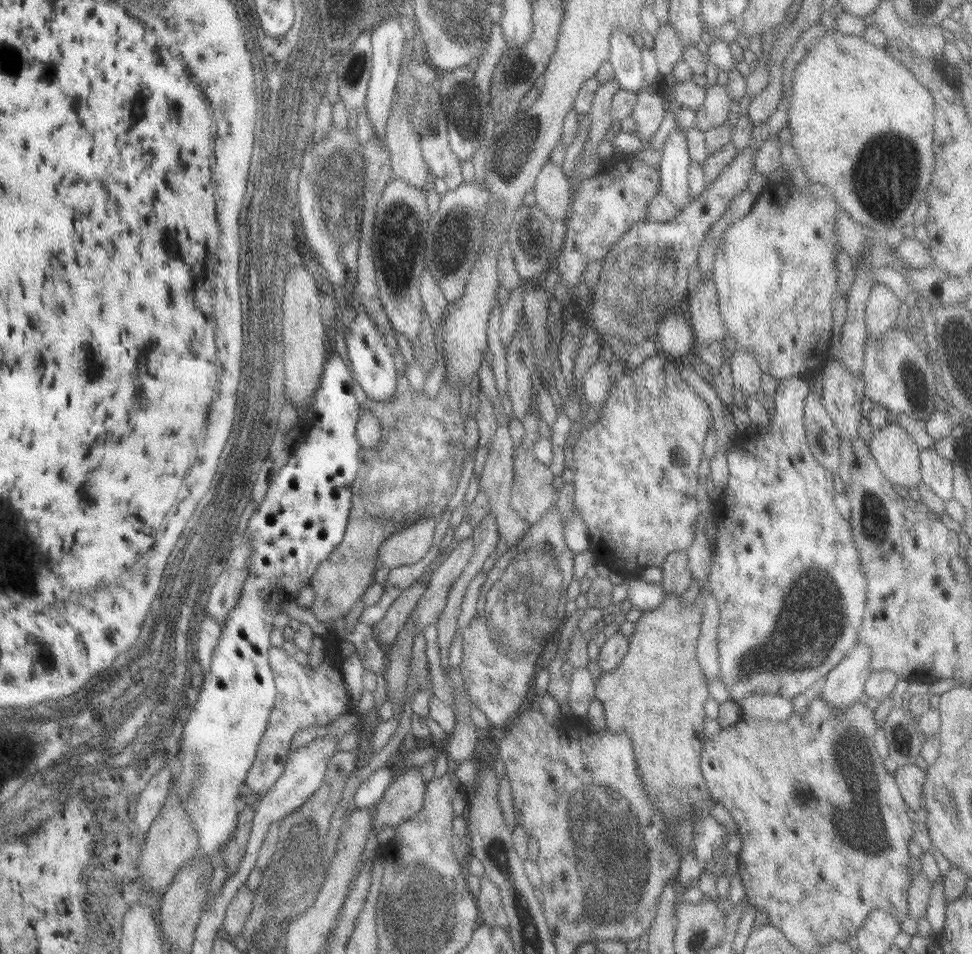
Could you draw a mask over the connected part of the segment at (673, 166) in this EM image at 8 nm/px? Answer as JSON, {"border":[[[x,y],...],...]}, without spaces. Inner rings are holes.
{"border":[[[679,125],[665,138],[661,150],[661,159],[656,166],[660,191],[679,211],[692,197],[687,188],[687,171],[690,164],[686,150],[684,129]]]}

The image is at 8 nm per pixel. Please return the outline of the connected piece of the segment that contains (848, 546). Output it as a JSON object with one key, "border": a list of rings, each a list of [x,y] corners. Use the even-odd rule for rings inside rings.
{"border":[[[791,375],[791,377],[787,377],[785,379],[781,379],[777,381],[776,389],[773,397],[773,412],[769,415],[769,425],[767,425],[767,429],[761,433],[761,436],[757,436],[757,446],[755,446],[755,458],[759,460],[759,456],[763,456],[761,454],[761,450],[759,448],[769,448],[769,466],[765,466],[765,464],[761,464],[761,460],[759,460],[759,466],[761,468],[755,468],[753,472],[755,472],[755,476],[753,476],[753,482],[749,484],[749,482],[741,482],[739,480],[739,484],[735,482],[735,510],[733,510],[733,474],[731,474],[731,468],[733,468],[733,462],[727,462],[727,470],[729,471],[729,476],[727,476],[726,487],[723,487],[721,490],[721,526],[716,528],[716,534],[714,537],[714,552],[713,556],[711,556],[711,564],[710,570],[708,572],[708,583],[709,583],[709,592],[711,597],[717,601],[718,607],[718,626],[716,631],[716,639],[717,639],[717,660],[718,660],[718,677],[729,691],[729,699],[733,702],[739,702],[741,697],[747,697],[749,693],[759,693],[759,695],[779,695],[788,701],[791,698],[801,694],[803,691],[807,691],[810,688],[817,688],[823,682],[823,679],[826,678],[826,674],[831,668],[833,668],[852,648],[855,643],[855,634],[857,634],[857,630],[861,627],[861,622],[863,619],[863,614],[865,613],[865,576],[863,576],[863,570],[861,570],[861,563],[859,563],[859,554],[857,554],[857,550],[855,550],[855,546],[853,546],[853,536],[851,536],[851,528],[849,528],[849,522],[847,520],[843,520],[839,514],[837,514],[837,510],[835,510],[835,506],[833,506],[833,496],[836,495],[834,488],[832,486],[832,476],[831,472],[828,472],[826,468],[823,468],[815,461],[815,457],[811,454],[811,451],[808,447],[808,442],[804,433],[804,424],[802,419],[802,408],[803,403],[805,402],[805,397],[807,397],[807,393],[809,392],[809,386],[805,378],[801,378],[799,376]]]}

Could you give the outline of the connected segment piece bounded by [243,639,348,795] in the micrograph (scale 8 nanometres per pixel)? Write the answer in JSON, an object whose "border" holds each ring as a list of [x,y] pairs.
{"border":[[[336,639],[332,646],[327,646],[323,661],[315,669],[297,664],[295,658],[287,655],[281,647],[269,647],[267,650],[267,662],[273,673],[273,685],[276,693],[272,709],[267,717],[265,730],[257,743],[257,749],[255,749],[255,759],[243,781],[243,784],[251,792],[261,795],[281,775],[295,731],[317,725],[325,726],[337,719],[340,714],[348,712],[345,710],[347,693],[345,693],[345,685],[343,685],[343,678],[339,671],[341,660],[337,655],[338,641],[339,639]]]}

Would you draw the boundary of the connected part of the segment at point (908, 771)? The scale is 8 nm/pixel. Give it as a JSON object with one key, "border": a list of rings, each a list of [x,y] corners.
{"border":[[[907,764],[902,768],[896,768],[894,773],[895,785],[899,789],[899,795],[901,795],[906,808],[918,814],[922,801],[923,770],[914,764]]]}

